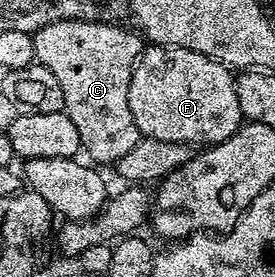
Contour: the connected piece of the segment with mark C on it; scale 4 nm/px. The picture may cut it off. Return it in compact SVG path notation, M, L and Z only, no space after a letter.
M78 16L63 19L35 32L34 61L49 68L49 72L57 76L63 93L63 110L77 128L82 153L84 155L87 153L86 157L95 164L100 164L99 162L117 164L121 156L127 155L133 144L137 144L141 137L137 120L133 120L133 112L129 112L129 80L133 76L133 68L140 54L145 49L145 42L134 29L126 30L125 27L114 26L111 22L86 22L84 18Z

